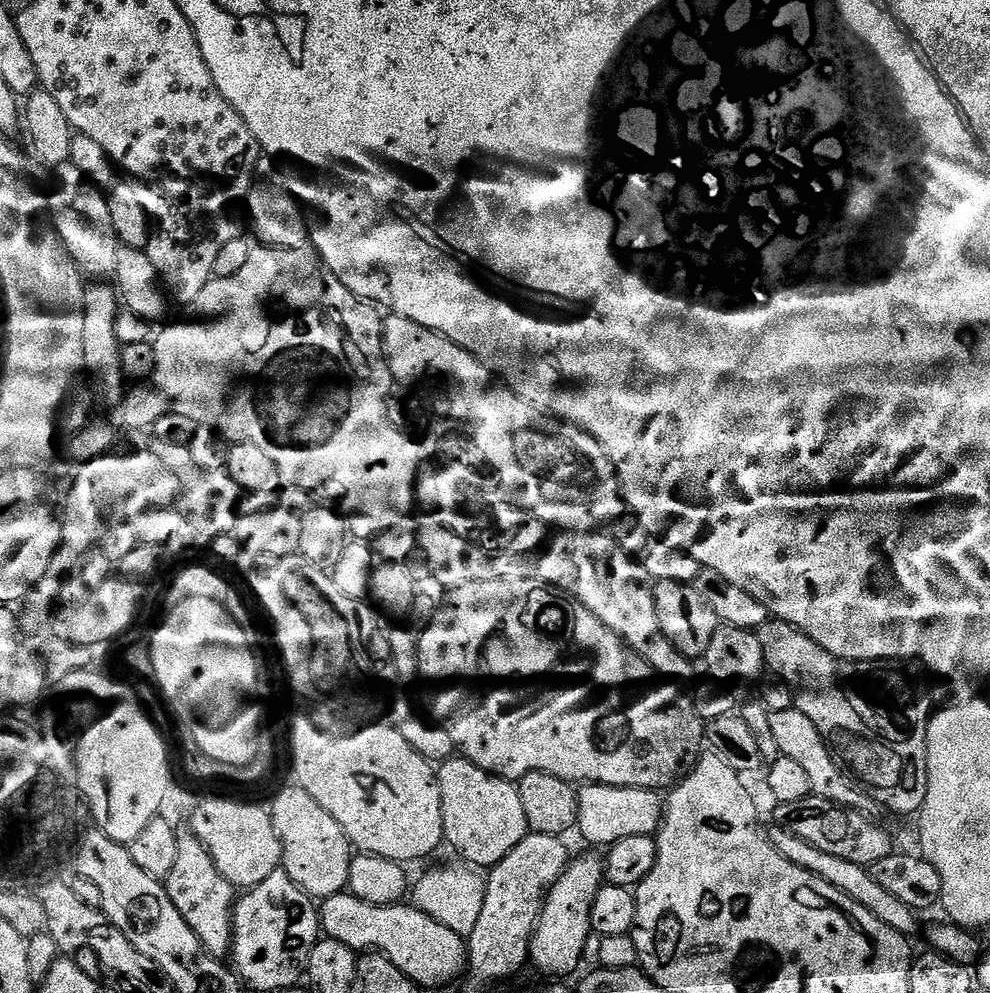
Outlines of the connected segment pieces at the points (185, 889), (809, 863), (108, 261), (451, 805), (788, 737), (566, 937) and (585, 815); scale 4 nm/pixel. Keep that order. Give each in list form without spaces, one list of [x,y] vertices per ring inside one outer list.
[[[190,830],[181,831],[178,835],[178,862],[174,862],[166,887],[174,906],[194,930],[205,950],[212,956],[227,957],[232,947],[234,889],[226,878],[222,878],[218,866],[214,866],[214,858],[210,858],[206,846],[202,846]]]
[[[773,827],[771,831],[772,845],[791,864],[817,876],[822,882],[828,882],[830,886],[834,886],[834,890],[840,890],[842,894],[846,894],[846,898],[858,902],[858,906],[866,906],[866,910],[870,910],[870,914],[874,914],[878,922],[886,922],[890,930],[898,930],[898,934],[909,938],[915,937],[915,932],[920,928],[921,917],[910,906],[906,906],[906,902],[899,901],[894,894],[889,894],[882,886],[878,886],[875,875],[869,869],[846,862],[844,858],[834,858],[832,854],[822,854],[822,850],[818,850],[816,846],[802,842],[802,838],[794,838],[794,834],[786,834],[781,828]]]
[[[72,163],[60,164],[54,169],[56,176],[56,189],[47,193],[46,208],[50,213],[51,227],[56,229],[56,236],[64,244],[70,258],[88,278],[108,278],[116,271],[118,250],[122,247],[118,237],[114,234],[114,222],[110,222],[110,208],[107,195],[94,184],[89,184],[88,179]]]
[[[453,758],[439,765],[438,779],[442,798],[444,844],[452,847],[464,859],[461,861],[465,865],[476,870],[491,870],[518,846],[518,842],[522,842],[530,834],[526,814],[522,810],[520,789],[513,781],[492,776],[463,758]]]
[[[793,706],[790,710],[782,710],[782,714],[769,715],[768,721],[770,731],[774,734],[774,742],[778,742],[780,747],[780,755],[794,758],[794,762],[798,762],[806,770],[813,797],[841,808],[856,810],[861,807],[860,803],[866,800],[865,793],[853,783],[849,773],[838,763],[827,740],[822,734],[818,734],[818,726],[814,726],[814,722],[806,718],[806,714],[802,714],[799,708]]]
[[[576,860],[569,863],[567,872],[560,876],[550,890],[544,909],[536,922],[530,953],[531,967],[536,967],[544,976],[568,976],[584,959],[587,940],[593,935],[590,914],[594,898],[605,883],[604,866],[596,860]]]
[[[584,786],[578,792],[578,832],[584,835],[588,844],[597,844],[601,850],[622,842],[626,838],[655,837],[660,830],[660,821],[664,818],[662,796],[656,790],[639,788],[606,788],[603,786]]]

